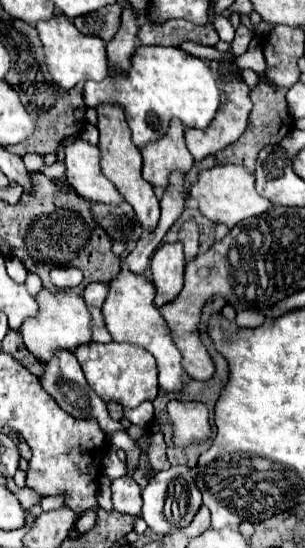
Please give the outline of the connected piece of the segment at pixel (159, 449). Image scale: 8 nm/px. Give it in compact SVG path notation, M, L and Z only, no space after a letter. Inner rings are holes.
M162 433L152 435L152 445L148 449L148 457L150 457L150 463L152 463L154 471L162 471L162 469L170 467L168 459L166 459L166 443L164 443Z

